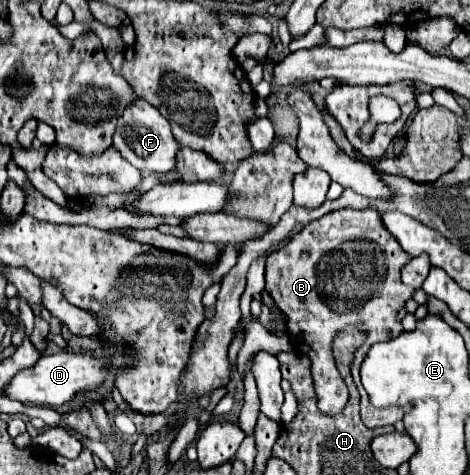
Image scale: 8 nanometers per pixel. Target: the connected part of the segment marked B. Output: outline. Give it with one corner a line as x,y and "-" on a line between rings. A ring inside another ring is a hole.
342,209
332,211
318,221
308,223
282,251
272,253
266,259
266,291
272,295
276,307
286,317
288,325
288,337
296,351
306,353
306,345
332,345
338,331
346,329
348,325
358,325
362,331
366,331
364,345
356,351
354,363
352,363
352,379
360,391
360,407
362,407
362,423
370,429
382,427
382,425
394,425
396,421
402,421
404,411
400,407
386,407
376,409
360,383
360,365
366,357
366,351
378,343
378,341
390,341
402,333
402,325
398,321
398,311
404,307
408,299
412,299
414,289
408,285
402,285
400,281
400,269
410,261
410,255
400,247
400,243
386,231
382,217
374,209

